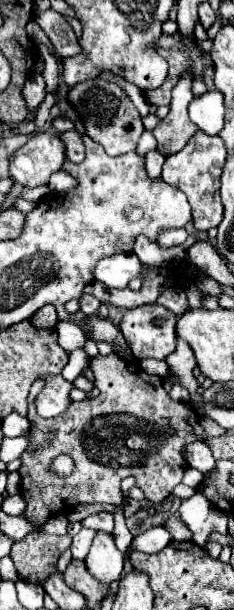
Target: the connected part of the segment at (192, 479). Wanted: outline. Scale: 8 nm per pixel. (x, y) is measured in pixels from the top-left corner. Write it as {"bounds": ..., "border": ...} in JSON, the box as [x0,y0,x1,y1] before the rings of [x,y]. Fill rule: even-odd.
{"bounds":[182,467,204,489],"border":[[[190,467],[184,471],[184,479],[182,479],[182,483],[184,483],[186,487],[196,489],[196,487],[202,485],[202,481],[204,481],[204,475],[202,475],[200,471],[194,471],[194,469],[190,469]]]}

